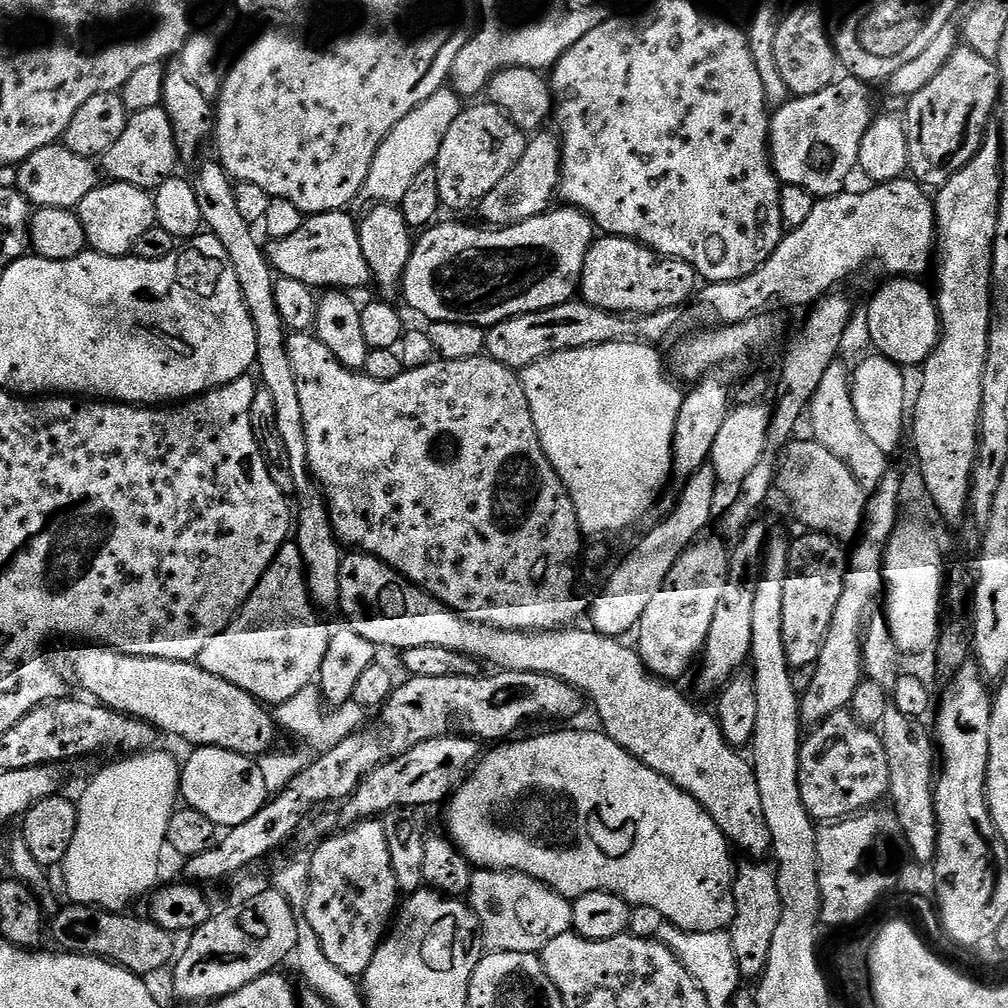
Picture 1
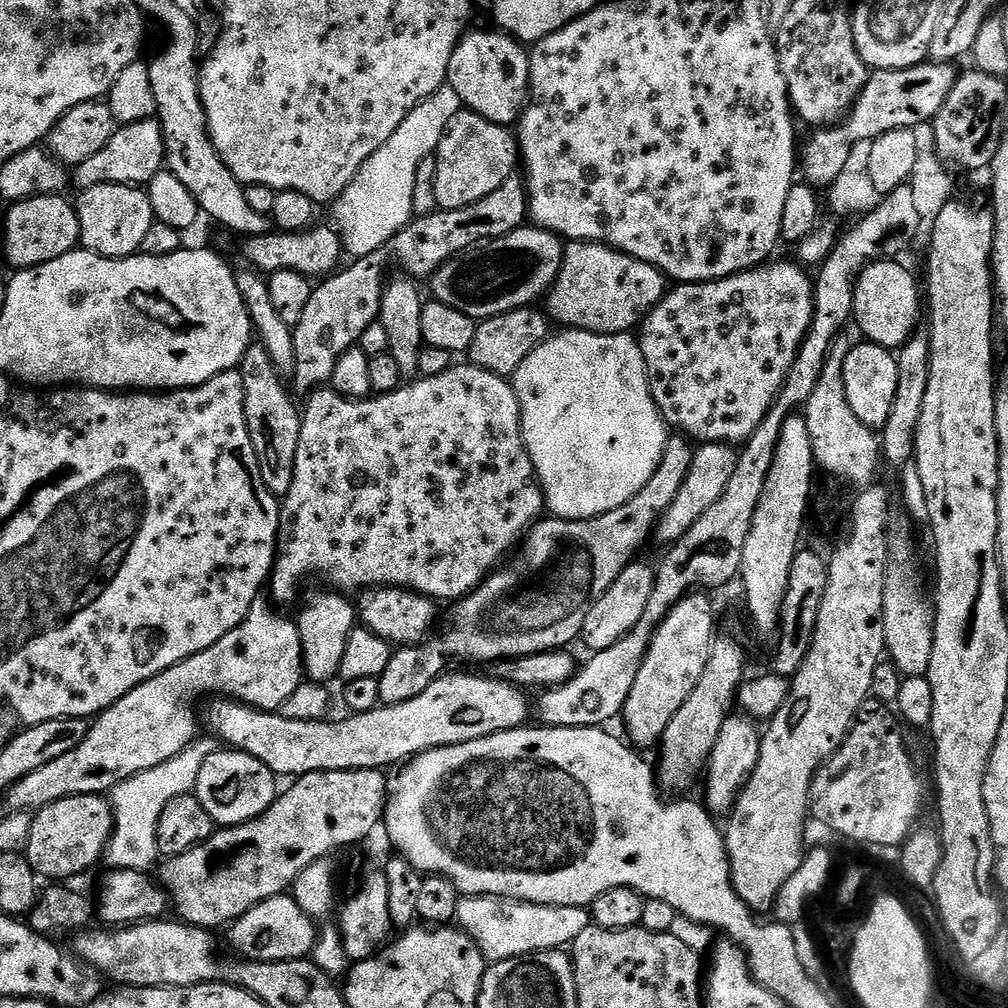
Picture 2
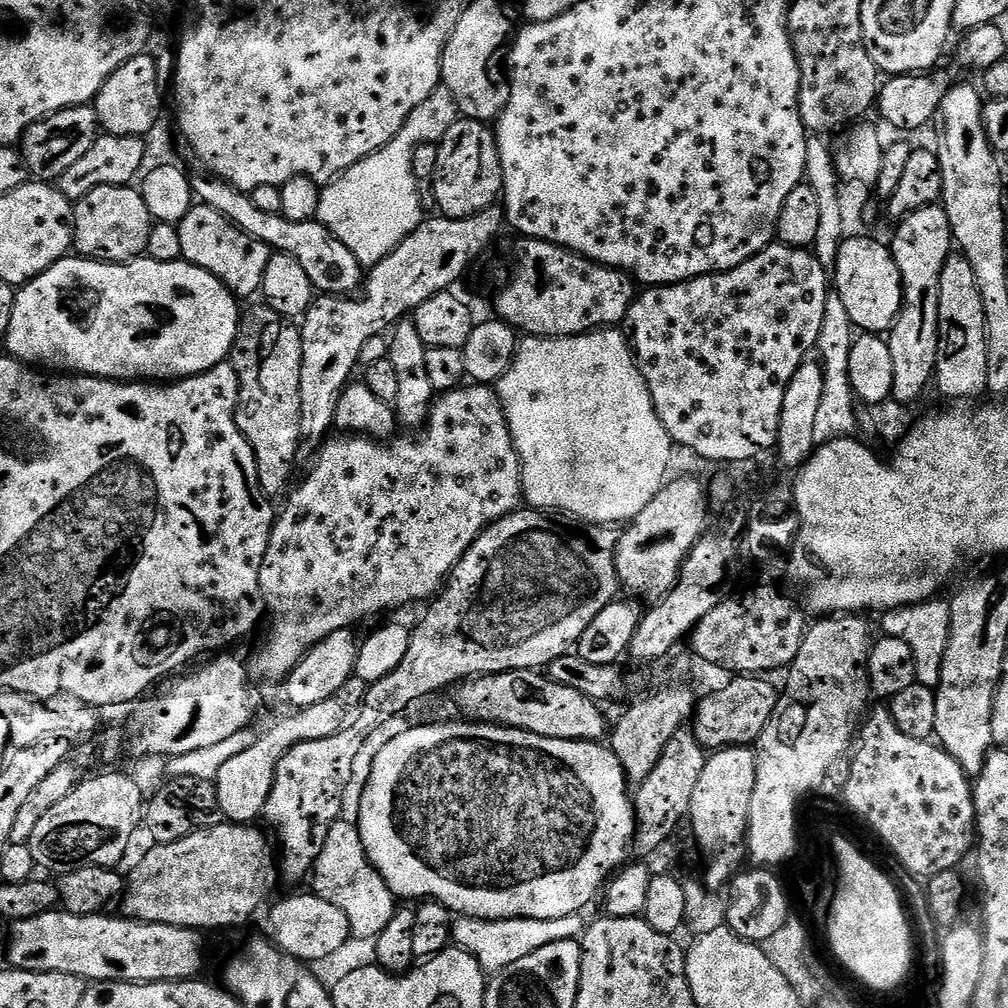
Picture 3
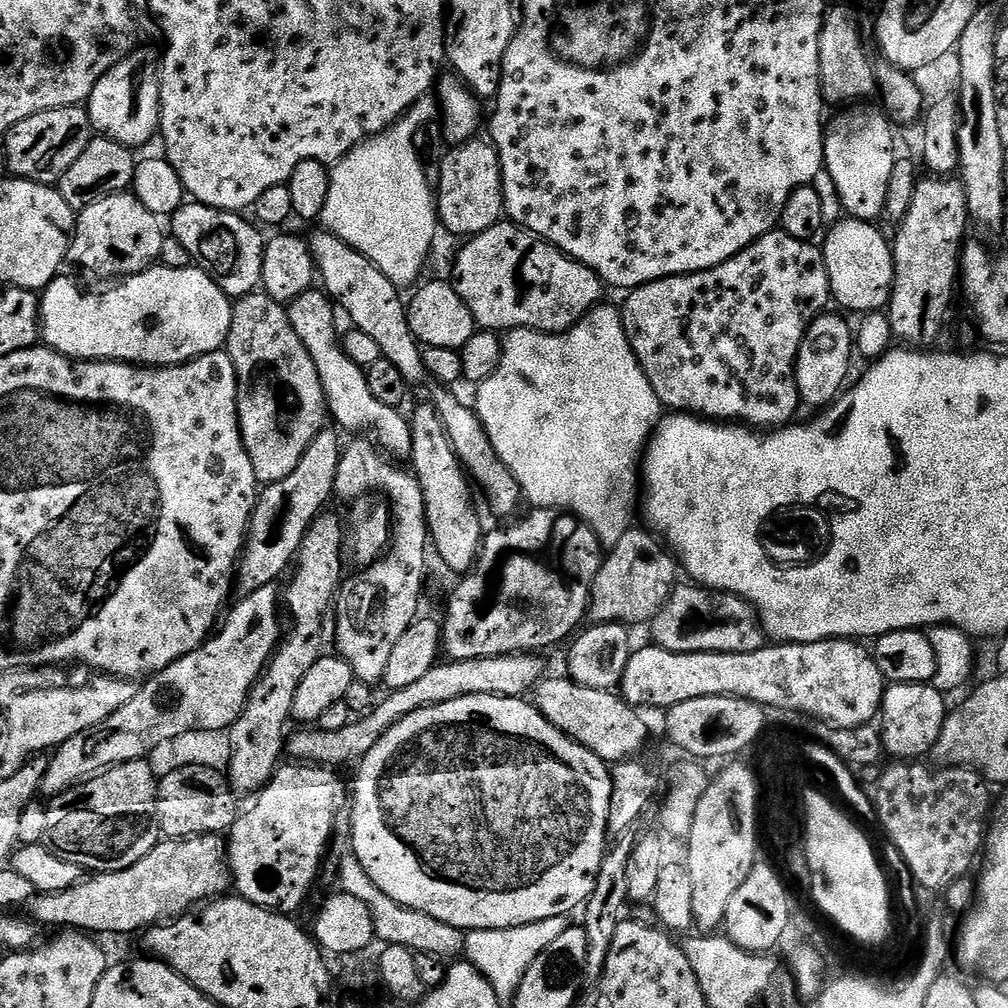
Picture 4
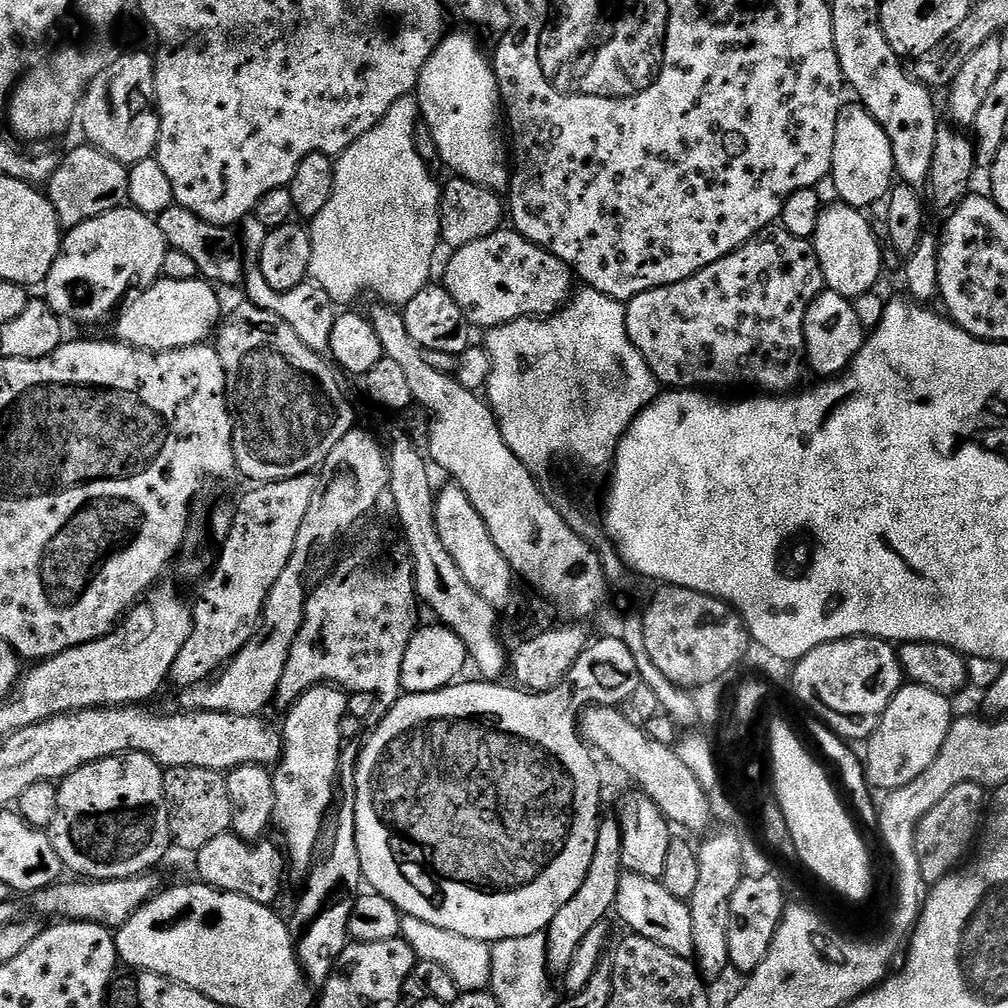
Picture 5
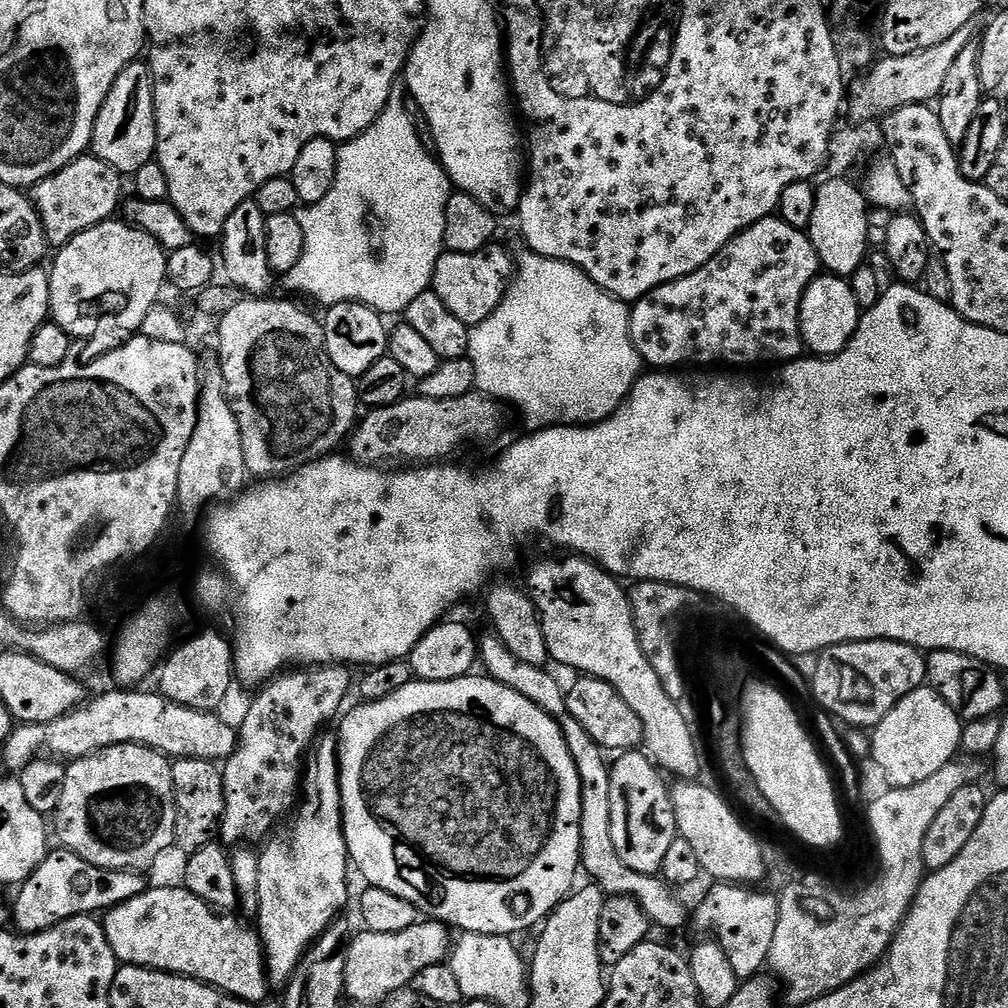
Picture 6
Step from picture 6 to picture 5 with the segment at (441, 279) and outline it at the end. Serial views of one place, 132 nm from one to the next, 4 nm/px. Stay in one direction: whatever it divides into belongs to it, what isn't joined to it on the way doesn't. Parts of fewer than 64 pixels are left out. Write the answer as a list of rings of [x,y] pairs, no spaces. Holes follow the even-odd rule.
[[[501,230],[486,238],[478,238],[478,242],[470,242],[470,246],[457,248],[451,255],[444,268],[442,283],[450,298],[458,302],[458,310],[466,314],[466,318],[476,330],[496,328],[499,324],[509,324],[512,320],[553,316],[568,303],[574,292],[572,269],[557,256],[530,242],[515,230]]]

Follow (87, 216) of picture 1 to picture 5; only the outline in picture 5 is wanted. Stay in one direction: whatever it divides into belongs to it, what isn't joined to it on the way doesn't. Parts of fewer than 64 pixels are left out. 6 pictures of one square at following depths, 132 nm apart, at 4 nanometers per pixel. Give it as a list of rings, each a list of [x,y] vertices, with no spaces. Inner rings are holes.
[[[125,206],[110,210],[106,214],[98,214],[98,218],[82,222],[82,226],[67,229],[60,245],[60,256],[54,266],[50,266],[50,274],[44,279],[43,299],[47,300],[50,307],[65,321],[77,320],[80,324],[96,324],[108,315],[111,317],[125,303],[129,295],[127,292],[135,284],[137,289],[143,290],[161,279],[162,262],[166,259],[168,250],[168,240],[162,234],[159,223],[145,212]]]

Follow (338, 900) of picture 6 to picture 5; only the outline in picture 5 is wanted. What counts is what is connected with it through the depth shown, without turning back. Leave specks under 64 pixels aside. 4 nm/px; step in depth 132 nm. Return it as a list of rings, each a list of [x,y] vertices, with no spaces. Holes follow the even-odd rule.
[[[329,683],[318,684],[306,690],[288,709],[288,717],[282,723],[284,755],[272,772],[274,782],[274,821],[275,831],[280,831],[283,851],[287,863],[296,872],[308,874],[313,871],[317,859],[316,847],[324,832],[324,819],[329,819],[338,800],[338,781],[340,776],[340,747],[346,744],[342,734],[342,722],[348,717],[349,693]]]

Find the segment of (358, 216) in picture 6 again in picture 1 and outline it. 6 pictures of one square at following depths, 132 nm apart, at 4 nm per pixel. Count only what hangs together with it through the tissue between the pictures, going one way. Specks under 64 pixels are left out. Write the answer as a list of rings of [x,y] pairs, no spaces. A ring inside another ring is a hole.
[[[448,86],[439,88],[434,94],[430,94],[430,98],[426,98],[426,102],[422,102],[417,108],[410,110],[410,114],[406,114],[406,118],[402,118],[402,122],[398,122],[398,126],[394,126],[394,130],[390,130],[390,134],[384,139],[382,146],[378,146],[378,154],[374,154],[370,174],[364,183],[363,199],[368,199],[368,202],[399,205],[406,190],[410,190],[410,185],[414,183],[414,178],[418,178],[418,174],[422,174],[422,170],[435,165],[438,150],[442,146],[442,138],[446,138],[446,130],[450,130],[450,126],[454,126],[454,118],[458,118],[461,110],[462,98]]]

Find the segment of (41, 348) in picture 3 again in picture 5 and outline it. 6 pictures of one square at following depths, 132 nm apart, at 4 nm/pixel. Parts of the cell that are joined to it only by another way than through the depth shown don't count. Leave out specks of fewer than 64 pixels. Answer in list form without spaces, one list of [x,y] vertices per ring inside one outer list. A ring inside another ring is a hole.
[[[161,278],[155,284],[143,289],[137,300],[129,299],[119,309],[115,317],[115,320],[117,319],[115,339],[121,344],[132,344],[136,348],[145,348],[151,352],[189,348],[195,344],[205,343],[217,331],[222,320],[220,300],[216,297],[215,290],[217,291],[203,278],[186,282]]]

